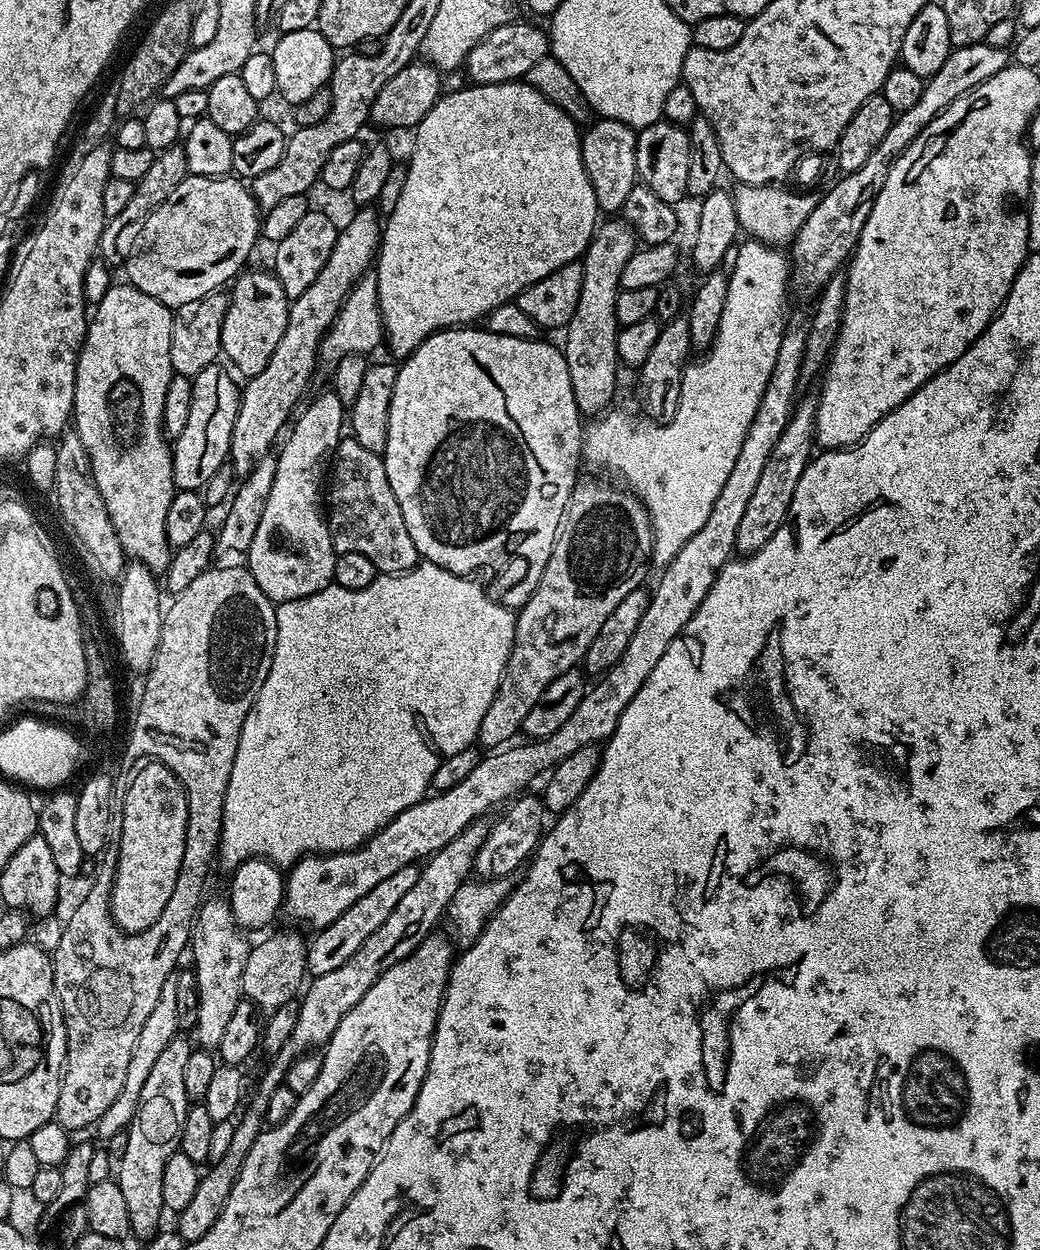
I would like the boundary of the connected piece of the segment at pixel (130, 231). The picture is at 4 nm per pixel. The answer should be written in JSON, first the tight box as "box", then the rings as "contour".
{"box":[99,146,189,266],"contour":[[[173,146],[159,149],[156,152],[154,162],[150,162],[148,173],[142,174],[142,178],[136,181],[130,194],[130,202],[126,202],[126,206],[120,213],[107,217],[100,235],[99,259],[108,266],[114,266],[114,264],[123,265],[134,246],[134,238],[138,238],[138,234],[142,231],[142,226],[146,226],[146,218],[150,218],[150,214],[154,214],[154,210],[158,210],[158,206],[162,206],[162,202],[166,202],[166,198],[170,198],[170,193],[189,174],[183,147]]]}

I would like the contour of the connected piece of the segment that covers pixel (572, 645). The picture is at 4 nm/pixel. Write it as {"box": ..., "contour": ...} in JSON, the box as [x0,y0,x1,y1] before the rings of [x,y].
{"box":[478,480,652,749],"contour":[[[588,480],[585,484],[584,481],[577,483],[570,494],[566,510],[562,514],[562,522],[558,526],[558,534],[554,538],[552,553],[542,570],[542,578],[529,594],[528,601],[516,612],[512,653],[504,667],[498,694],[494,694],[490,710],[486,710],[485,716],[482,717],[482,726],[478,733],[481,749],[499,749],[511,741],[508,739],[512,735],[521,731],[523,719],[533,709],[550,682],[583,661],[586,650],[590,642],[594,642],[602,622],[606,622],[606,618],[614,614],[618,602],[622,602],[626,594],[645,583],[644,575],[647,574],[652,559],[652,519],[648,517],[648,511],[642,501],[632,495],[631,491],[620,488],[603,484],[600,480]]]}

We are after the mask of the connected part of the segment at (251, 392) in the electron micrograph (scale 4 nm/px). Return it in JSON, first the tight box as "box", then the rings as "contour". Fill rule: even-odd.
{"box":[228,207,381,477],"contour":[[[361,207],[354,214],[350,226],[337,231],[334,250],[330,250],[330,258],[326,258],[322,274],[318,274],[318,278],[310,282],[310,290],[306,290],[306,294],[295,297],[289,303],[286,334],[282,334],[274,354],[270,354],[266,370],[251,377],[243,385],[240,393],[238,418],[234,418],[234,434],[230,438],[228,451],[232,471],[237,477],[248,476],[258,465],[258,460],[273,451],[286,425],[293,419],[297,411],[296,403],[299,402],[300,395],[307,390],[308,383],[312,380],[312,371],[317,371],[320,344],[335,322],[336,315],[340,313],[340,307],[343,306],[344,299],[350,294],[352,287],[364,276],[369,275],[380,250],[381,235],[381,217],[371,207]]]}

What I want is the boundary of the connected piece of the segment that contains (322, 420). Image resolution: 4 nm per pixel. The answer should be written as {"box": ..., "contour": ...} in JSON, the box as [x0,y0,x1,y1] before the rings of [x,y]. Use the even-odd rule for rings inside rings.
{"box":[246,390,346,602],"contour":[[[324,390],[324,393],[314,397],[308,409],[302,412],[295,417],[291,425],[292,433],[290,428],[279,445],[281,448],[280,450],[278,448],[277,469],[274,484],[270,489],[270,498],[266,501],[258,532],[246,553],[248,573],[252,575],[254,582],[258,582],[262,594],[266,594],[273,602],[301,600],[329,587],[332,584],[334,562],[338,555],[336,549],[332,547],[326,508],[322,503],[322,485],[336,455],[336,447],[339,446],[346,432],[346,406],[338,398],[338,394],[334,394],[331,390]]]}

